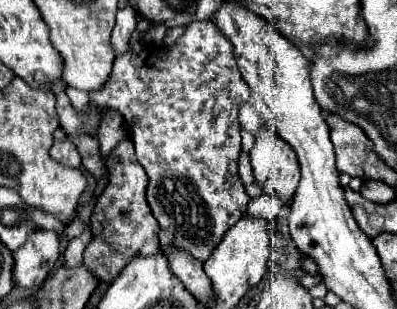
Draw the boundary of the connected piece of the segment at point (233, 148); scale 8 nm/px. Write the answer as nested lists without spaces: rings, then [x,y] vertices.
[[[211,20],[209,22],[193,22],[191,26],[187,26],[185,28],[185,34],[177,40],[177,44],[167,54],[157,52],[157,50],[151,50],[151,48],[145,48],[139,56],[135,56],[133,50],[129,50],[127,54],[123,54],[123,58],[117,58],[115,60],[111,78],[107,80],[107,86],[103,90],[97,90],[97,92],[91,94],[91,102],[95,100],[95,104],[99,104],[101,108],[105,108],[105,104],[109,104],[111,108],[119,110],[121,116],[125,118],[125,122],[129,124],[127,130],[129,130],[129,138],[133,140],[133,146],[135,146],[137,160],[139,160],[139,164],[145,168],[145,172],[149,176],[147,202],[151,206],[153,216],[159,222],[159,228],[161,228],[161,234],[159,234],[161,246],[175,244],[175,246],[187,250],[189,254],[193,254],[193,258],[207,260],[207,256],[219,244],[219,240],[223,238],[223,234],[243,216],[243,212],[247,208],[247,202],[249,202],[249,196],[245,194],[245,188],[243,188],[243,184],[239,182],[239,176],[237,176],[237,160],[239,160],[239,154],[241,154],[241,134],[239,134],[241,130],[239,130],[237,112],[239,112],[241,104],[249,100],[249,94],[251,94],[251,90],[249,90],[247,82],[241,78],[241,72],[239,72],[237,62],[235,62],[235,56],[233,56],[233,44],[225,38],[225,34]]]

